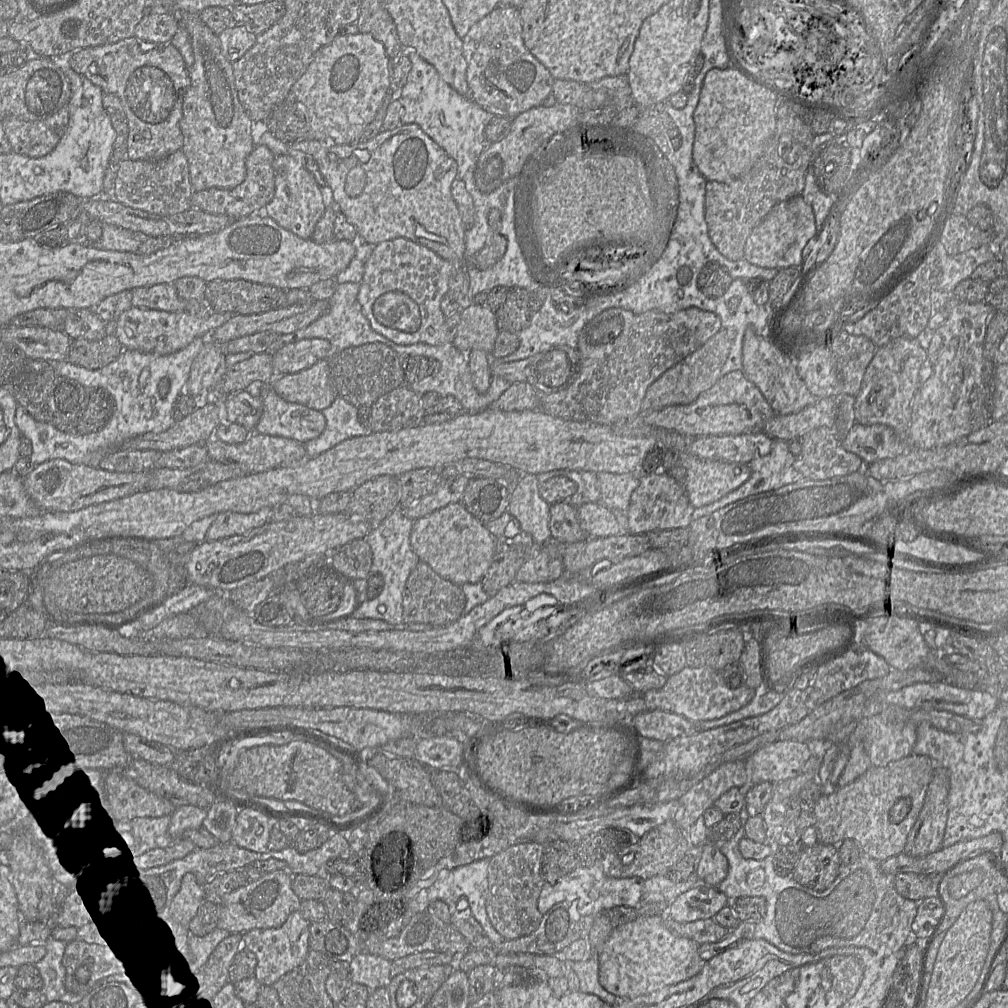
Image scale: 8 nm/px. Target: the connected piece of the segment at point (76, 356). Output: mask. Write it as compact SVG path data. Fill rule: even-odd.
M113 334L100 340L72 339L66 361L96 370L117 360L123 350Z

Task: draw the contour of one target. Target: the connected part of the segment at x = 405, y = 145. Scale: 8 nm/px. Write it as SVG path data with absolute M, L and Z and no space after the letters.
M405 124L382 131L368 141L351 145L326 144L315 139L304 139L287 145L314 159L326 185L332 191L334 206L355 228L358 240L376 245L394 238L405 238L425 246L452 265L448 292L456 298L460 308L471 305L469 279L464 264L467 228L451 196L451 185L457 178L457 164L417 124Z

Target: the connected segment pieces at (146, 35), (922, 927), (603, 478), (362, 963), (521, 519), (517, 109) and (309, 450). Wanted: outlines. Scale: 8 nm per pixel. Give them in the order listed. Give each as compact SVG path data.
M152 13L144 15L135 28L134 37L140 41L165 45L171 42L179 28L181 26L173 14Z
M939 896L928 897L917 905L917 914L912 923L912 931L918 940L929 941L934 935L945 913Z
M637 472L615 474L598 473L602 503L608 509L619 509L627 512L632 492L637 488L640 475Z
M359 953L349 963L350 981L370 991L387 987L392 979L391 961L368 953Z
M522 474L511 490L508 512L519 522L521 529L543 545L551 538L550 505L541 497L536 475Z
M498 5L475 23L462 38L469 98L495 117L514 119L522 112L542 106L552 93L555 78L528 51L522 31L519 10Z
M339 396L321 413L326 419L326 428L319 437L303 444L308 457L317 457L344 440L372 432L360 423L357 407Z

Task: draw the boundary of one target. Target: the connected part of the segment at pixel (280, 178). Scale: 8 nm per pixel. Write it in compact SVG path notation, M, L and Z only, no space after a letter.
M292 155L275 156L273 168L275 172L275 195L261 213L294 235L303 239L310 239L317 222L327 208L323 194L301 162Z

